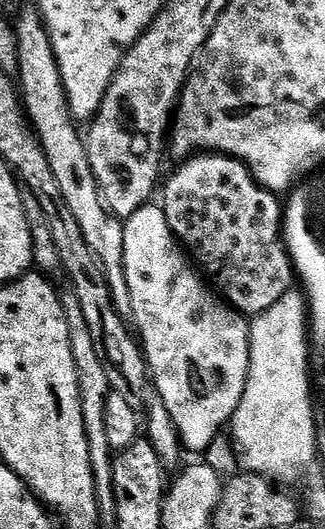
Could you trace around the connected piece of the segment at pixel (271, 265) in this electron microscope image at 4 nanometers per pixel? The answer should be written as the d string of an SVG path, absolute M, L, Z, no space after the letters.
M218 152L200 154L203 154L200 158L189 159L168 180L167 187L166 182L162 187L161 205L165 220L169 220L169 228L175 233L176 239L186 247L190 257L213 283L214 289L240 314L258 316L273 308L281 296L292 293L294 286L291 285L297 282L296 269L284 242L284 203L278 202L275 199L278 197L272 191L259 185L251 174L251 169L238 158Z

